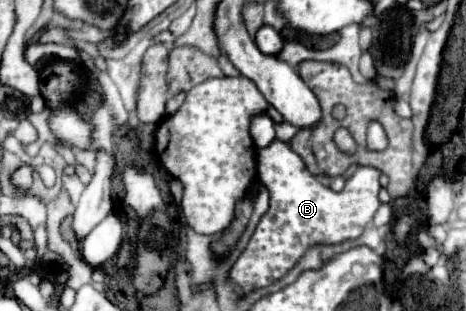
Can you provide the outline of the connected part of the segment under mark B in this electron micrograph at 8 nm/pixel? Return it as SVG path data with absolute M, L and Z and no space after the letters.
M279 139L257 149L257 177L269 189L271 205L231 269L231 283L239 285L243 291L261 289L281 279L311 245L331 245L345 239L357 239L381 205L377 197L381 189L381 171L377 167L359 165L345 181L343 191L335 193L309 173L303 159L289 143Z

